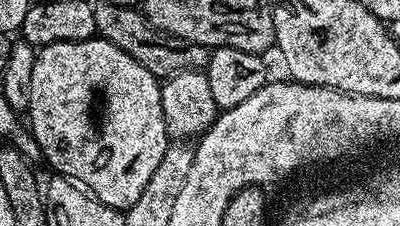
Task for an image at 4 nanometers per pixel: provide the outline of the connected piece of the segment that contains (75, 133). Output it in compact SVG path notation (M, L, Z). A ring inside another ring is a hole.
M90 38L87 40L71 40L69 42L55 42L44 45L37 52L35 66L31 66L31 82L29 83L29 115L28 127L31 129L33 141L37 143L37 151L54 169L54 173L60 174L84 188L90 196L94 196L99 202L118 210L128 210L139 201L139 196L143 194L147 182L151 181L151 176L155 168L163 161L163 156L167 147L167 129L165 127L165 115L161 105L161 87L158 77L147 71L131 54L119 50L109 40L100 38Z

